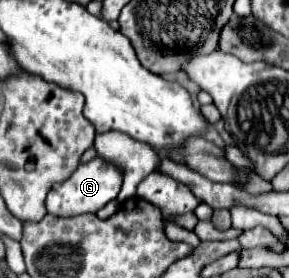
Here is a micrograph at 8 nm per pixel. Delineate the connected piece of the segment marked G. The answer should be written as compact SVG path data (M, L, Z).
M93 159L85 165L79 165L65 181L55 183L47 195L47 211L57 217L75 217L83 213L97 213L105 203L117 197L121 189L121 175L117 175L117 167L109 167L109 163L101 163L101 159Z

